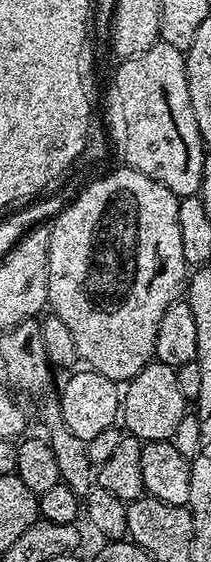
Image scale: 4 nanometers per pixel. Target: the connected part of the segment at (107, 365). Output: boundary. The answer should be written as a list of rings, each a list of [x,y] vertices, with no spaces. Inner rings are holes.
[[[120,166],[117,172],[108,172],[97,180],[89,182],[85,188],[81,187],[76,196],[69,199],[68,204],[51,221],[50,227],[50,274],[48,275],[48,304],[51,311],[70,329],[74,338],[74,346],[78,346],[81,361],[91,371],[100,372],[106,378],[117,382],[127,382],[142,371],[146,365],[153,363],[156,355],[156,339],[158,338],[158,322],[162,322],[162,314],[171,304],[181,299],[186,288],[186,277],[190,272],[190,265],[184,260],[182,237],[179,229],[178,210],[181,197],[176,196],[166,186],[152,180],[146,174],[135,172],[127,166]]]

